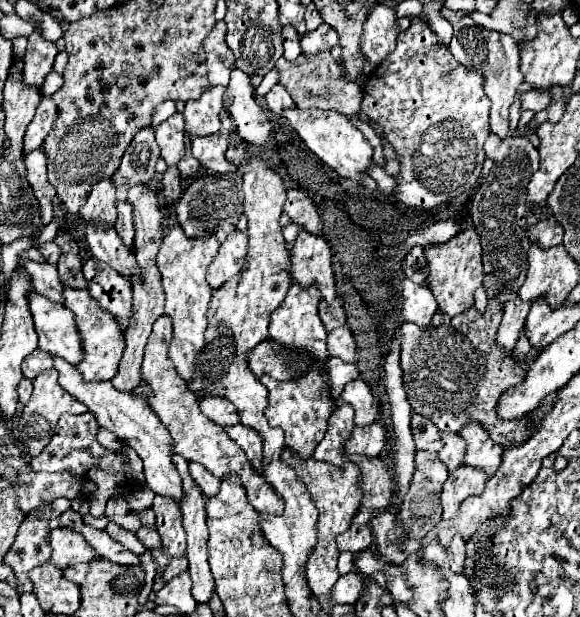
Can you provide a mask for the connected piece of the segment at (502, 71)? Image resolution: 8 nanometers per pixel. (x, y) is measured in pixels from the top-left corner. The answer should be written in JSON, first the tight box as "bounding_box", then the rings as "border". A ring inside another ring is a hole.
{"bounding_box":[449,17,523,137],"border":[[[461,17],[459,23],[455,23],[455,33],[449,45],[455,61],[465,65],[467,69],[477,71],[485,79],[485,93],[491,99],[491,131],[499,137],[505,137],[509,133],[509,107],[515,99],[515,93],[519,85],[523,85],[523,75],[519,71],[519,47],[509,35],[501,35],[497,31],[483,29],[481,25],[475,25],[471,17]]]}

